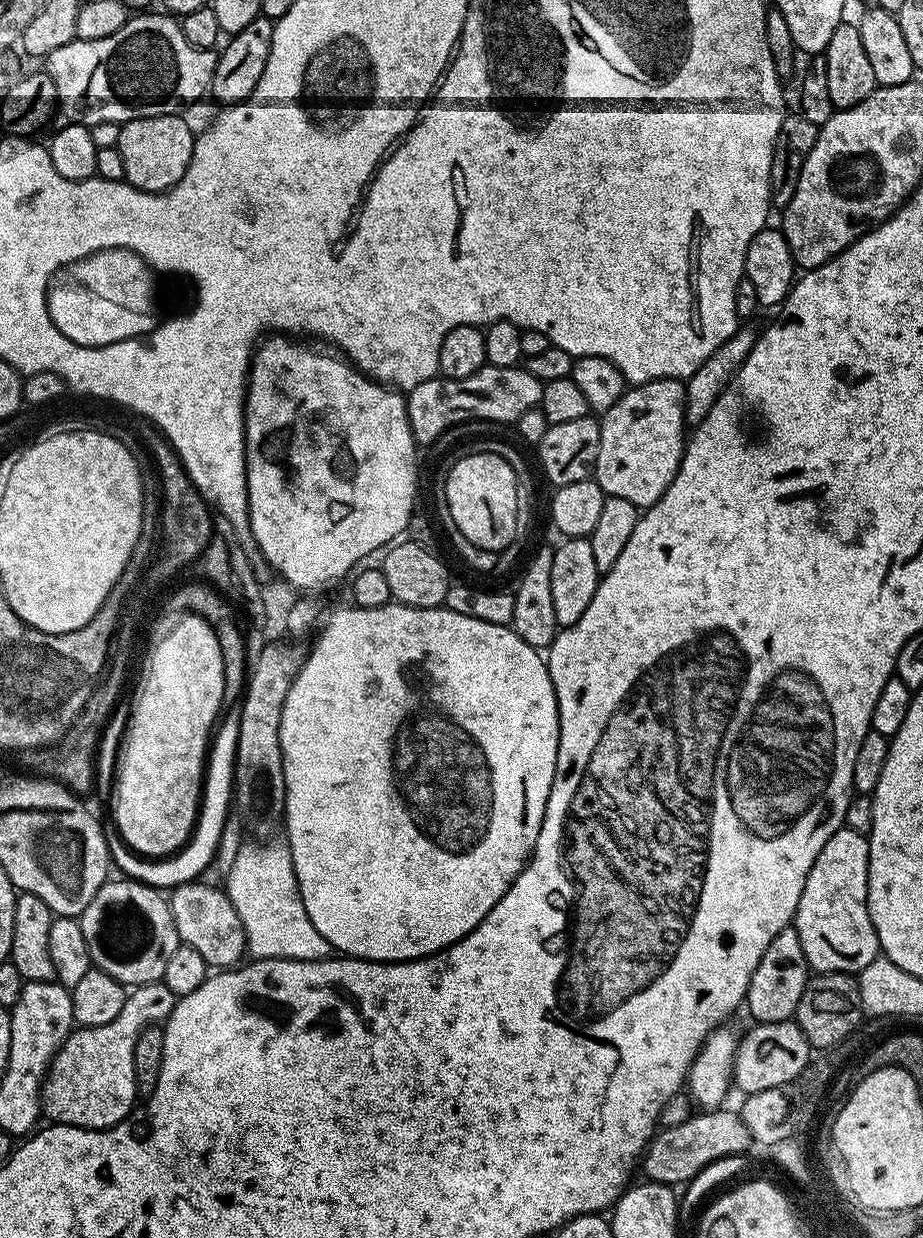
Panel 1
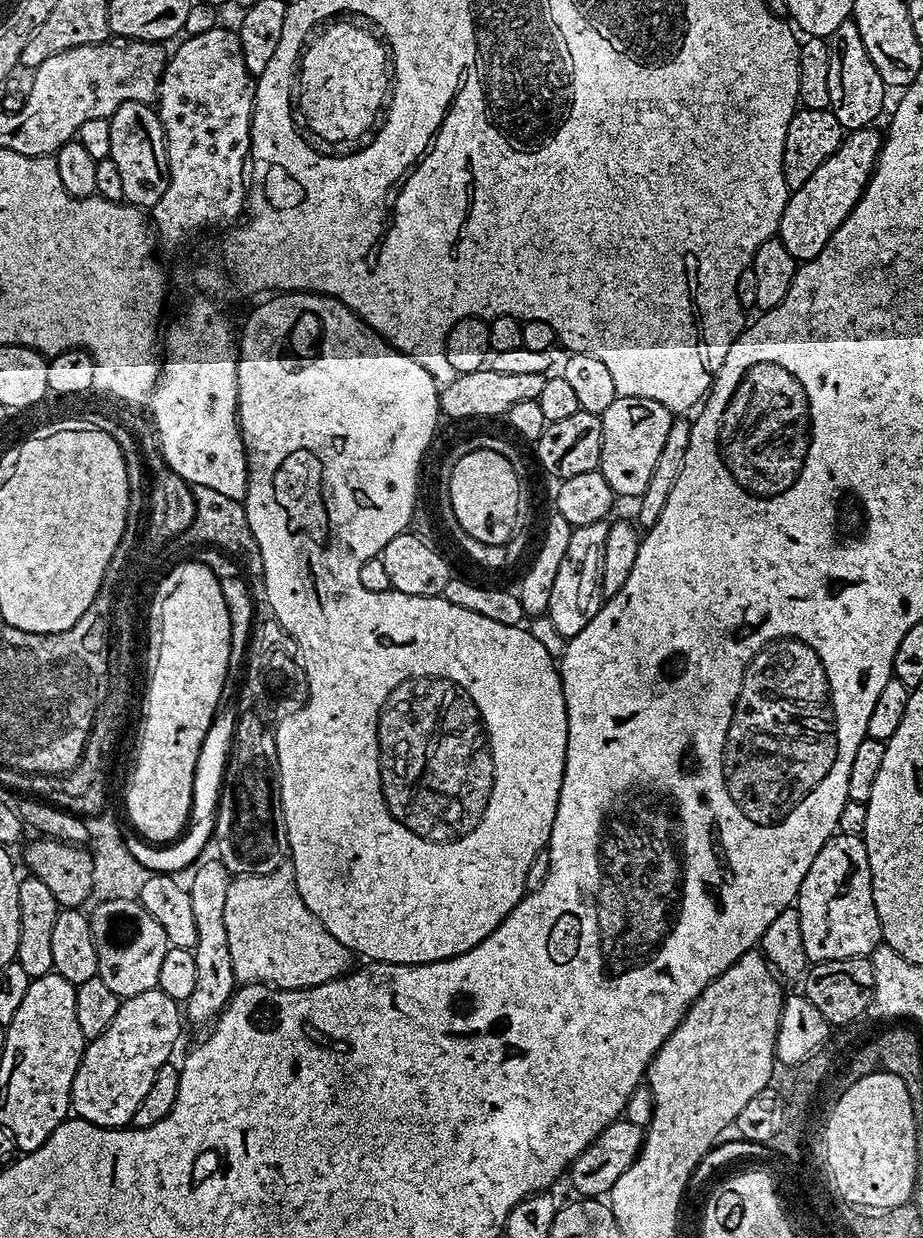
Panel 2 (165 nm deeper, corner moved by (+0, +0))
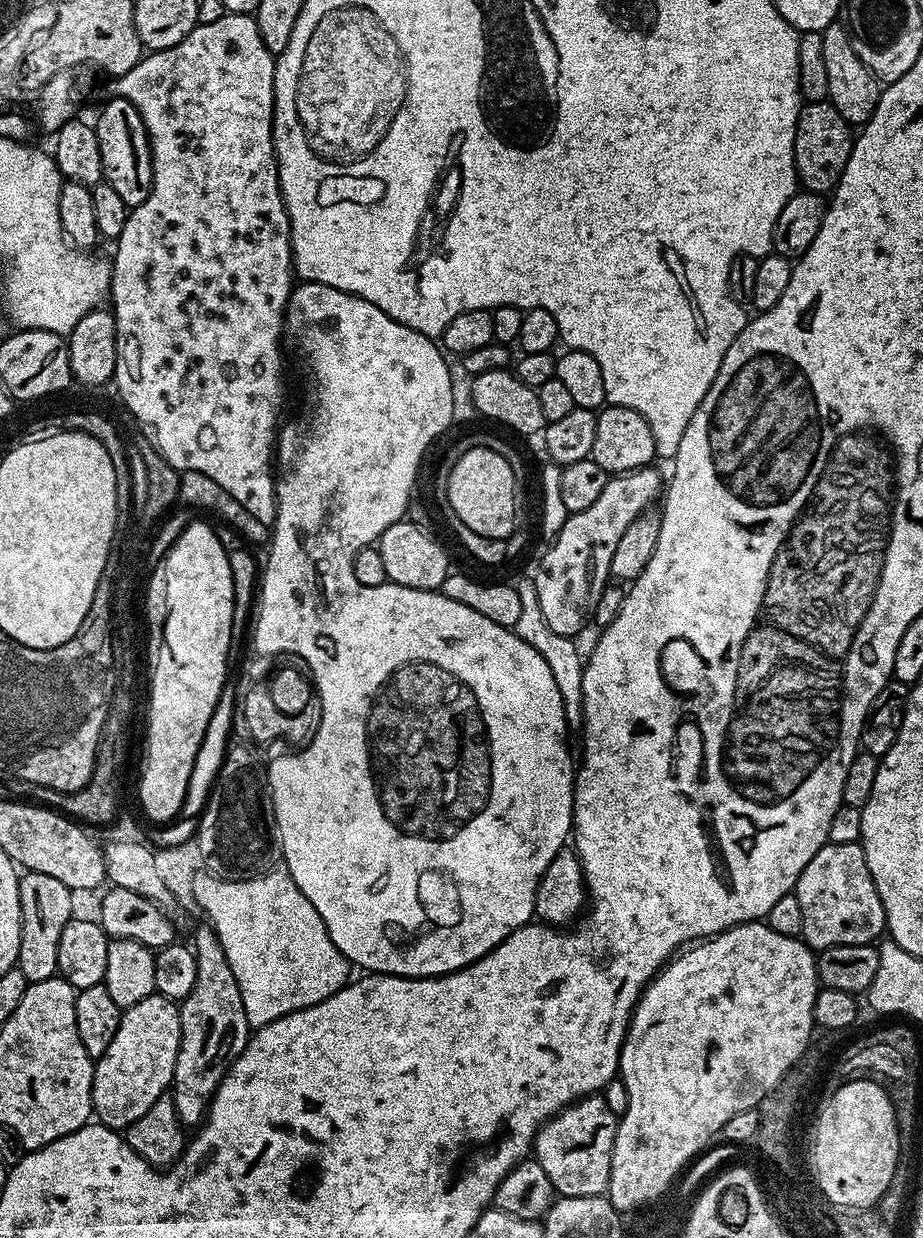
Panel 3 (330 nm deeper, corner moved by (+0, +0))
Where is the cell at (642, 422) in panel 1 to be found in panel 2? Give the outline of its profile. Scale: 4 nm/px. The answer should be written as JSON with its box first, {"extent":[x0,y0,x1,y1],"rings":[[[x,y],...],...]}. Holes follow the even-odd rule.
{"extent":[598,396,674,498],"rings":[[[617,396],[610,406],[606,406],[602,422],[602,458],[598,471],[610,482],[613,493],[617,497],[632,496],[638,498],[650,486],[650,474],[654,474],[654,466],[658,463],[658,454],[662,454],[662,445],[666,442],[666,434],[670,434],[670,426],[674,419],[673,412],[662,402],[654,402],[654,398],[630,398]]]}

